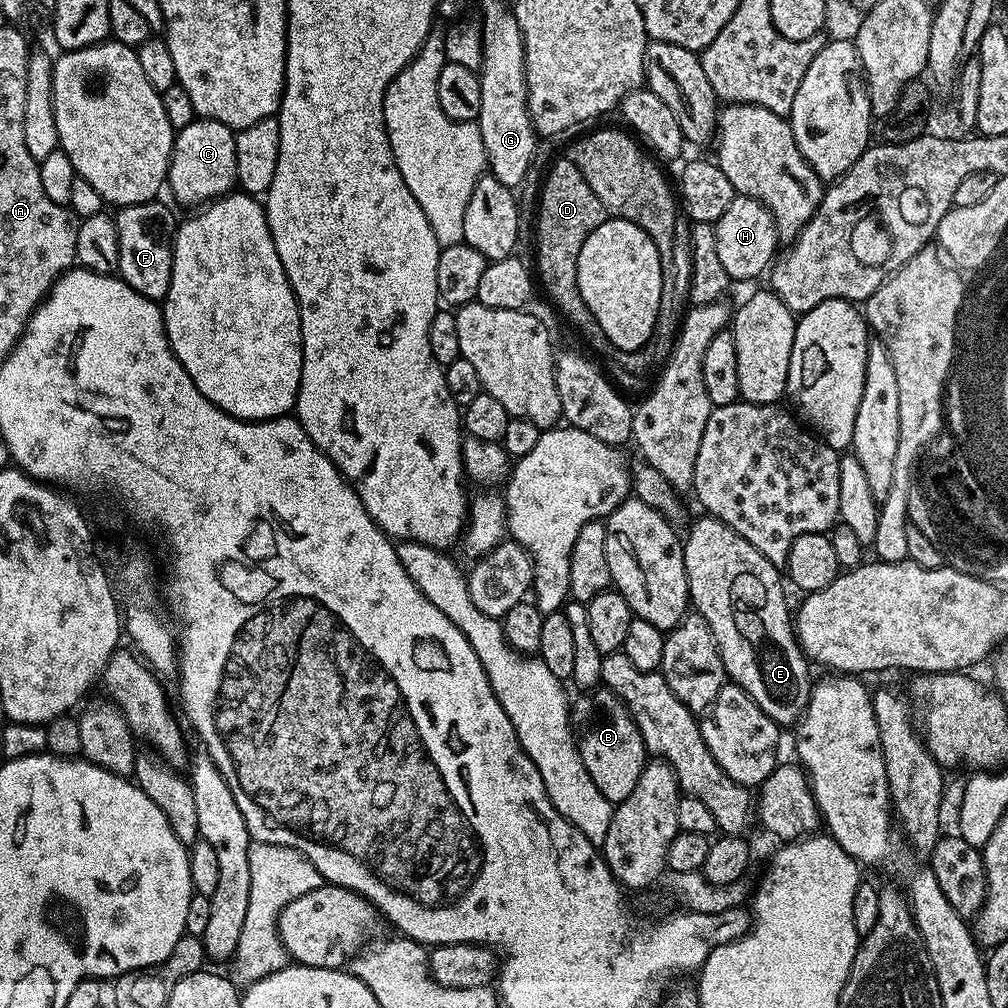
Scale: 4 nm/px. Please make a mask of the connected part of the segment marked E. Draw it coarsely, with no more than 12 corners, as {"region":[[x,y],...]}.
{"region":[[707,514],[682,540],[725,677],[795,725],[814,677],[781,569]]}

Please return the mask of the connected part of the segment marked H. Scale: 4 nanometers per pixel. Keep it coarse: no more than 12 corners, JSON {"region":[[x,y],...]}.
{"region":[[738,194],[714,227],[729,281],[769,271],[776,223]]}

